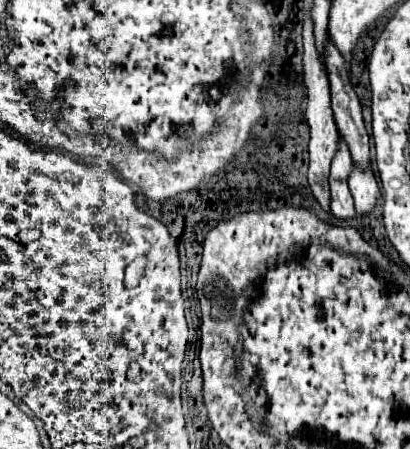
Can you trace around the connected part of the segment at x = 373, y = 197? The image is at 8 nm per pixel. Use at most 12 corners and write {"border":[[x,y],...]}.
{"border":[[354,167],[348,185],[360,215],[370,215],[380,189],[370,169]]}

